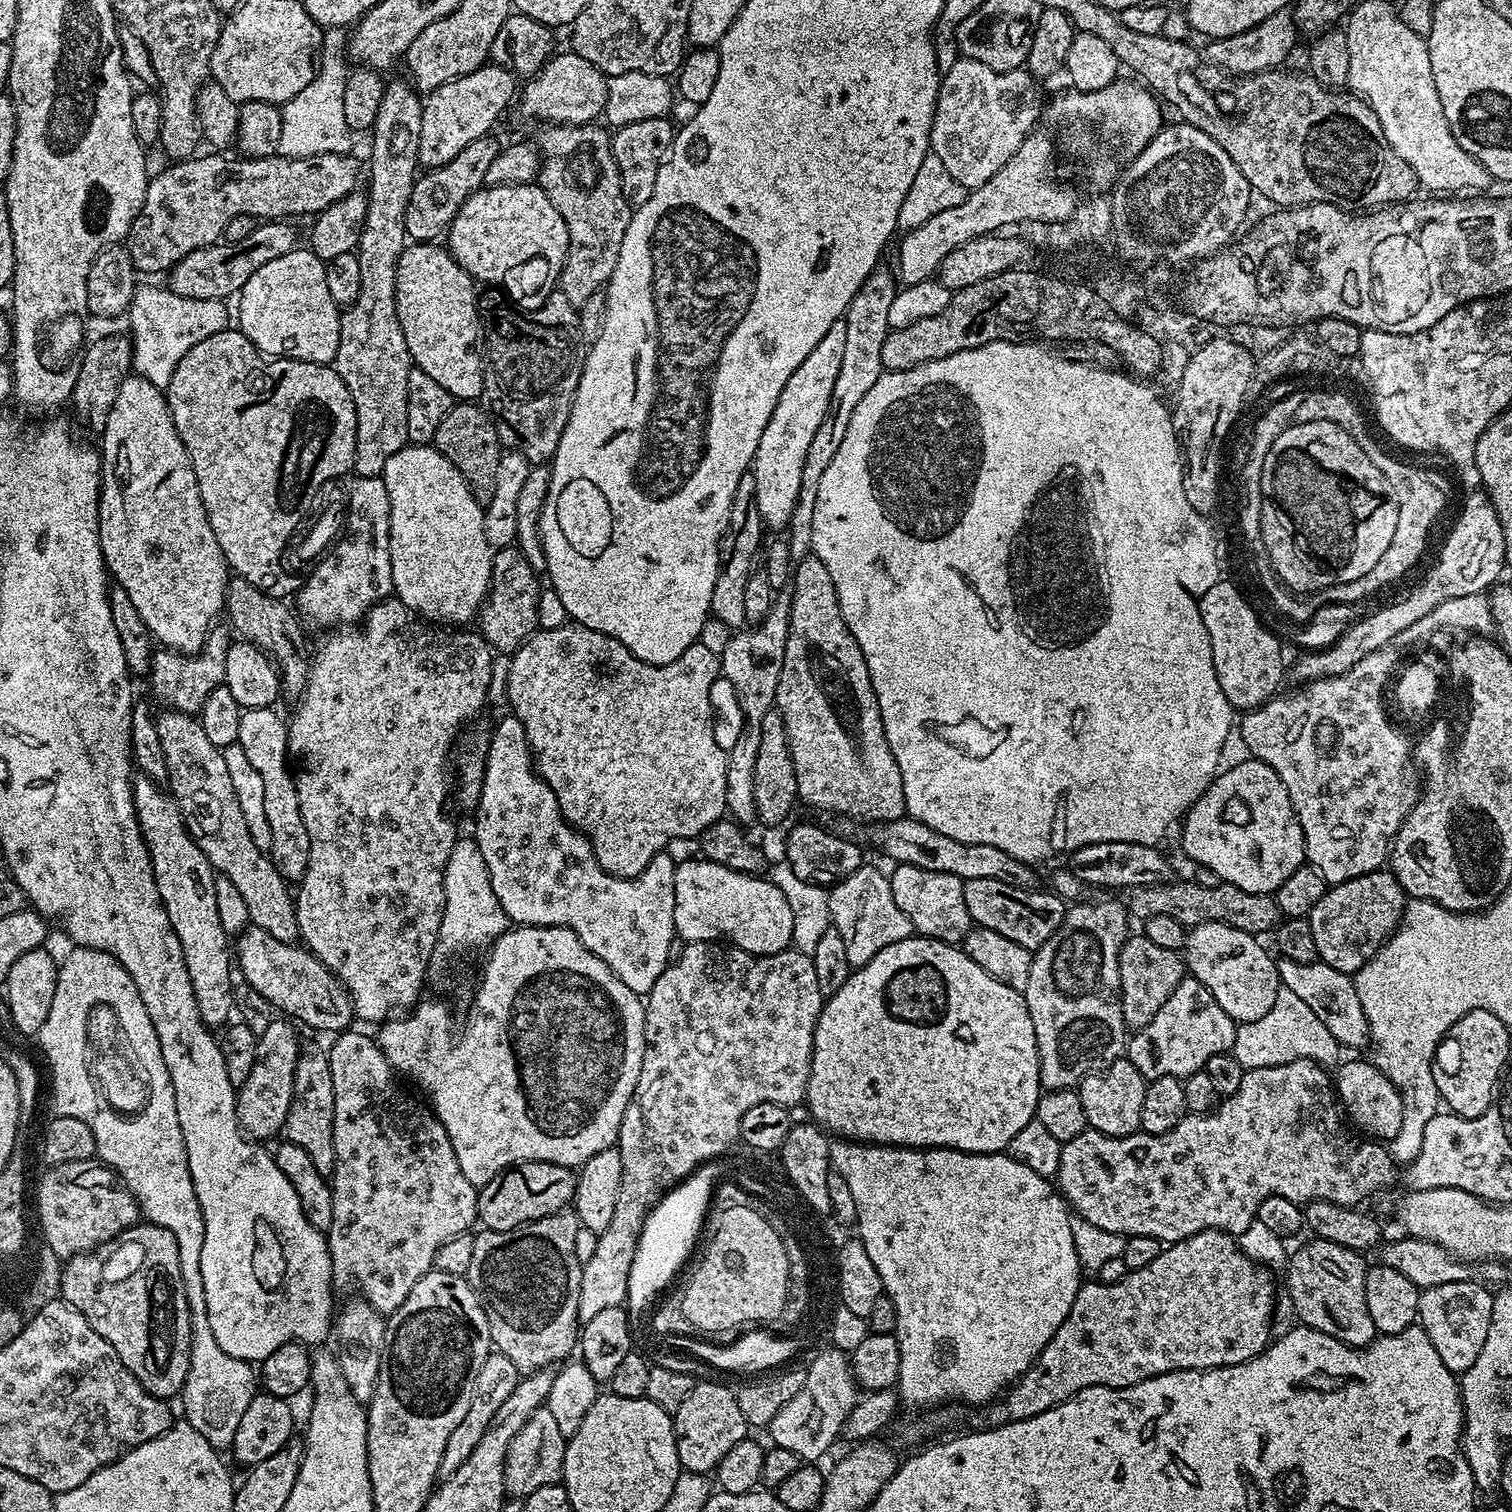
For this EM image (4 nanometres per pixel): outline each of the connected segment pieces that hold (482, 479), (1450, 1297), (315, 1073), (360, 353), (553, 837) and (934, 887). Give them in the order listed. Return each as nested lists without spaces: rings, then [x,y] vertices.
[[[453,403],[450,414],[446,414],[442,426],[438,426],[434,446],[456,467],[458,474],[462,474],[470,494],[474,494],[480,505],[486,505],[494,498],[502,445],[496,421],[479,403]]]
[[[1478,1280],[1446,1282],[1421,1289],[1419,1325],[1430,1338],[1443,1365],[1457,1376],[1464,1374],[1478,1360],[1493,1317],[1493,1291]]]
[[[323,1051],[308,1052],[296,1061],[296,1068],[292,1072],[294,1095],[288,1117],[284,1123],[283,1135],[287,1143],[302,1146],[306,1155],[314,1162],[314,1167],[325,1178],[331,1177],[336,1162],[334,1154],[334,1094],[330,1082],[330,1066],[328,1057]]]
[[[389,81],[378,108],[374,126],[370,129],[370,186],[366,188],[367,212],[361,230],[356,253],[361,267],[361,289],[355,302],[347,305],[341,313],[338,338],[338,354],[334,361],[336,373],[346,382],[350,398],[354,398],[356,411],[356,466],[357,477],[383,477],[386,462],[398,454],[408,444],[406,434],[406,378],[410,367],[410,357],[406,338],[402,338],[402,326],[398,322],[396,300],[397,259],[404,251],[407,242],[406,216],[414,182],[418,177],[419,152],[421,142],[421,110],[423,101],[419,93],[407,82]]]
[[[505,714],[497,722],[496,729],[491,729],[488,752],[484,755],[482,794],[479,802],[476,803],[474,815],[476,815],[474,839],[478,850],[482,850],[482,858],[486,858],[486,870],[490,870],[490,886],[494,886],[494,894],[498,894],[498,902],[502,906],[502,910],[506,910],[509,921],[516,926],[569,928],[574,930],[574,934],[578,934],[580,941],[595,956],[602,958],[602,962],[606,962],[606,966],[610,966],[610,970],[614,970],[614,974],[618,978],[622,978],[622,982],[626,982],[626,986],[630,986],[630,990],[634,990],[636,995],[641,998],[647,997],[648,991],[654,986],[654,982],[658,982],[662,970],[668,968],[670,957],[673,955],[672,940],[675,941],[677,939],[676,927],[674,926],[674,874],[676,873],[677,864],[668,857],[667,851],[658,853],[646,866],[646,870],[642,870],[642,874],[632,876],[628,880],[623,880],[621,876],[612,876],[610,873],[604,872],[602,866],[596,860],[596,855],[588,839],[565,820],[562,810],[558,806],[558,798],[554,798],[554,790],[550,790],[548,783],[540,777],[539,772],[534,770],[532,750],[528,747],[524,723],[517,716],[511,714]]]
[[[896,864],[890,872],[894,902],[898,902],[902,914],[910,918],[913,929],[931,940],[941,940],[947,944],[959,945],[964,935],[973,928],[970,910],[966,910],[964,881],[954,874],[942,874],[934,870],[922,870],[918,866]]]

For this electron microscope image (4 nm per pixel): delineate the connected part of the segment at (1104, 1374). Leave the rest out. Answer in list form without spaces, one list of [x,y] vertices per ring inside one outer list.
[[[1211,1228],[1179,1240],[1177,1244],[1161,1247],[1154,1262],[1131,1269],[1118,1282],[1081,1283],[1070,1314],[1066,1314],[1062,1326],[1058,1326],[1054,1338],[1050,1338],[1034,1363],[1003,1395],[979,1409],[980,1420],[984,1423],[981,1425],[989,1429],[1029,1420],[1034,1414],[1042,1414],[1090,1386],[1125,1388],[1167,1372],[1225,1368],[1254,1358],[1268,1347],[1273,1335],[1276,1284],[1271,1275],[1265,1265],[1253,1262],[1240,1249],[1237,1237],[1231,1232]]]

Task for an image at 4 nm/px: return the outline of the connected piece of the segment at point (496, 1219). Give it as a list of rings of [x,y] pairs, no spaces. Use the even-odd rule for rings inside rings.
[[[526,1160],[523,1164],[514,1164],[499,1172],[489,1184],[478,1192],[478,1220],[487,1230],[514,1230],[518,1226],[528,1224],[532,1220],[541,1220],[565,1211],[576,1198],[576,1172],[566,1166],[558,1166],[550,1162]]]

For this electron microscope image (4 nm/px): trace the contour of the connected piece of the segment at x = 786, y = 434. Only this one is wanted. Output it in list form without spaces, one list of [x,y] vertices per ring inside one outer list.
[[[843,319],[834,322],[834,326],[826,330],[822,342],[818,342],[818,346],[806,354],[802,366],[790,374],[790,382],[782,386],[778,406],[774,406],[774,414],[770,414],[766,430],[762,430],[756,459],[750,471],[754,474],[758,514],[767,527],[769,524],[772,528],[787,529],[790,514],[794,514],[794,502],[798,502],[798,486],[802,486],[806,450],[818,426],[822,426],[822,418],[826,418],[828,413],[830,398],[834,394],[834,382],[838,382],[838,369],[842,366],[845,351],[846,322]]]

